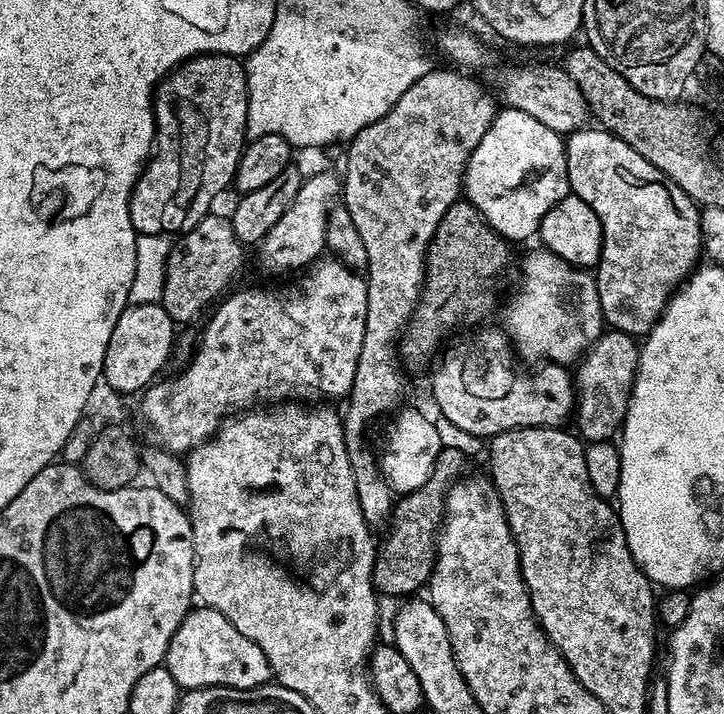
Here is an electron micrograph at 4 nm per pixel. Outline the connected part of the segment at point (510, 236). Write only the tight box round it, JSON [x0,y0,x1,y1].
[462,108,570,240]

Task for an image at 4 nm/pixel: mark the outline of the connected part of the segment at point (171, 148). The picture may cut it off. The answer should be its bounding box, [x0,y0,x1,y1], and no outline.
[130,52,248,236]

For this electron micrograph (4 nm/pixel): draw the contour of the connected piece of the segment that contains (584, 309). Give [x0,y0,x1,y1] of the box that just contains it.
[503,250,606,366]

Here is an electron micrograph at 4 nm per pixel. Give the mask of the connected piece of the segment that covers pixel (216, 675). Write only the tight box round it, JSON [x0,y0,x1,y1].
[164,607,273,690]

